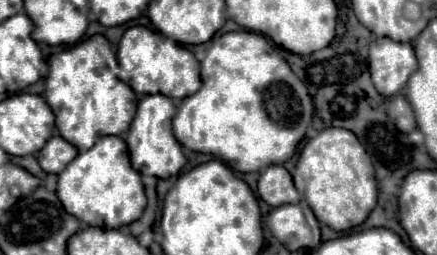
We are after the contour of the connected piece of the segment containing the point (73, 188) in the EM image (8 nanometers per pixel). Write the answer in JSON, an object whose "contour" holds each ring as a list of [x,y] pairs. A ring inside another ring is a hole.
{"contour":[[[101,137],[89,151],[79,153],[75,157],[75,161],[71,161],[63,169],[63,173],[59,175],[57,197],[63,201],[63,207],[67,209],[67,213],[79,217],[79,221],[83,221],[87,225],[105,227],[105,229],[119,229],[123,225],[129,225],[129,223],[137,221],[141,217],[145,205],[147,205],[141,175],[131,167],[127,143],[121,137]]]}

